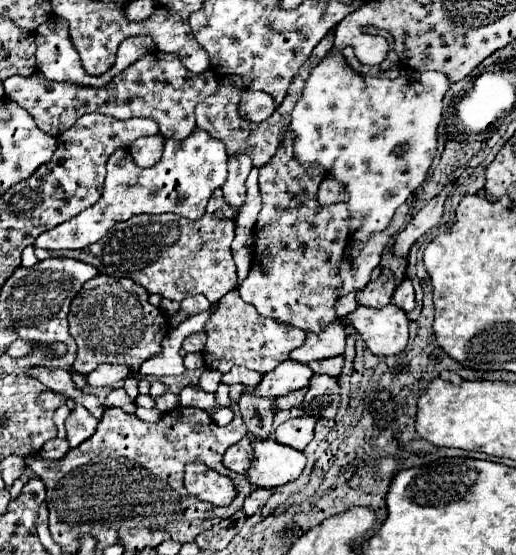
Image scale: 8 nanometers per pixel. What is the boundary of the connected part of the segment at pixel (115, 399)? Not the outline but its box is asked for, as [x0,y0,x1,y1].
[105,388,137,414]

